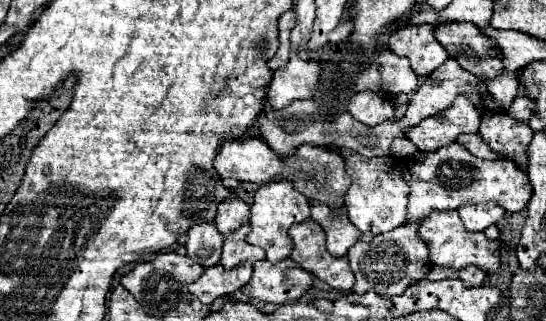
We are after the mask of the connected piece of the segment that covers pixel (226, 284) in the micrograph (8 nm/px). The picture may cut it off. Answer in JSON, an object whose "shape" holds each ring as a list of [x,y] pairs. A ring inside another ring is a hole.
{"shape":[[[217,264],[207,268],[199,280],[189,284],[189,292],[197,296],[203,304],[211,304],[215,298],[223,294],[231,294],[241,286],[245,286],[251,274],[253,274],[253,268],[247,264],[237,266],[233,270],[225,270],[221,264]]]}

